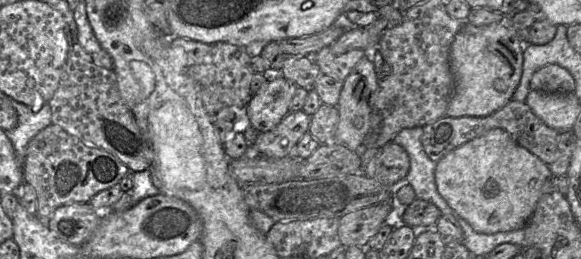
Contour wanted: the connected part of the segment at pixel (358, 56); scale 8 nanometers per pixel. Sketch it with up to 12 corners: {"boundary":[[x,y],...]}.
{"boundary":[[330,47],[305,57],[343,82],[365,56],[363,49],[335,54]]}

